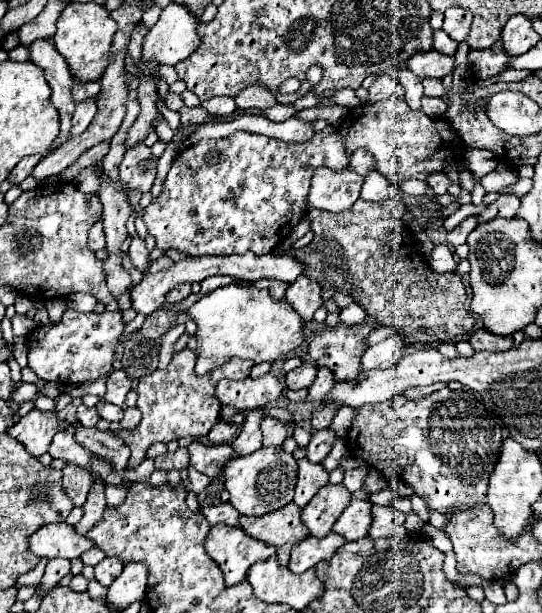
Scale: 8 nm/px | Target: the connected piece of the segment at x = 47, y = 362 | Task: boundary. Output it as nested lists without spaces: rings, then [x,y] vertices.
[[[66,309],[62,319],[58,323],[52,323],[44,329],[42,337],[36,337],[32,341],[32,349],[28,351],[28,367],[44,381],[56,381],[60,385],[80,385],[86,381],[96,381],[112,371],[114,351],[124,333],[124,321],[120,311],[104,311],[100,315],[96,313],[80,313],[76,309]]]

